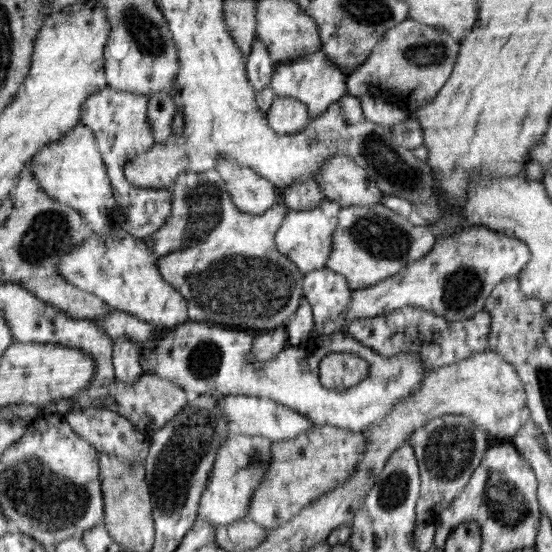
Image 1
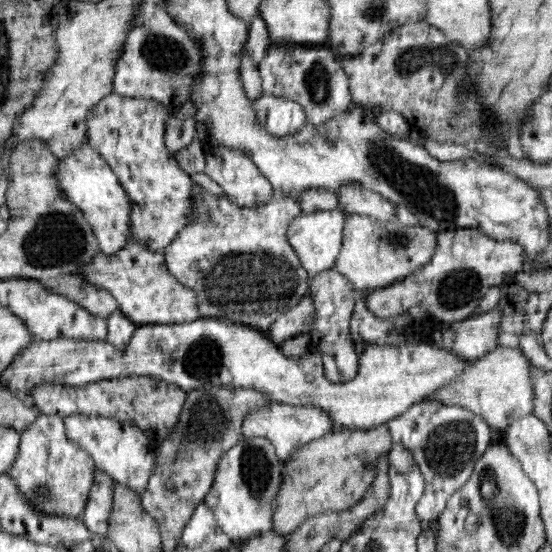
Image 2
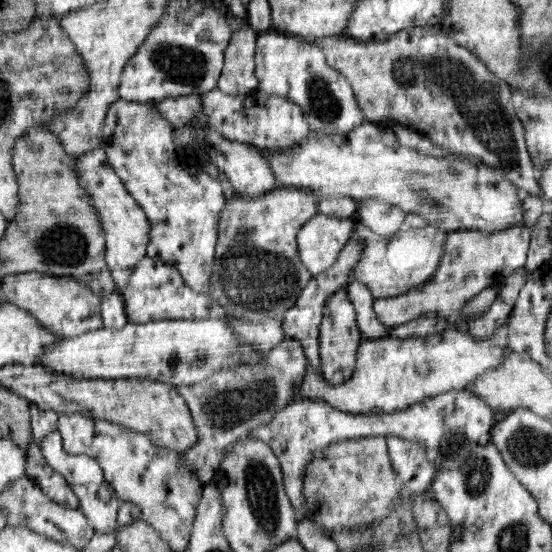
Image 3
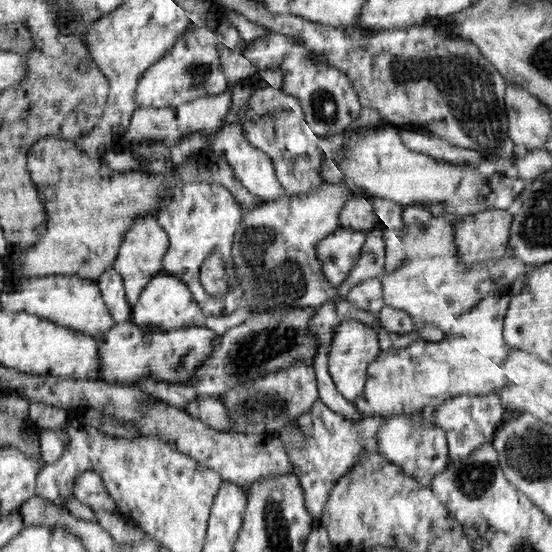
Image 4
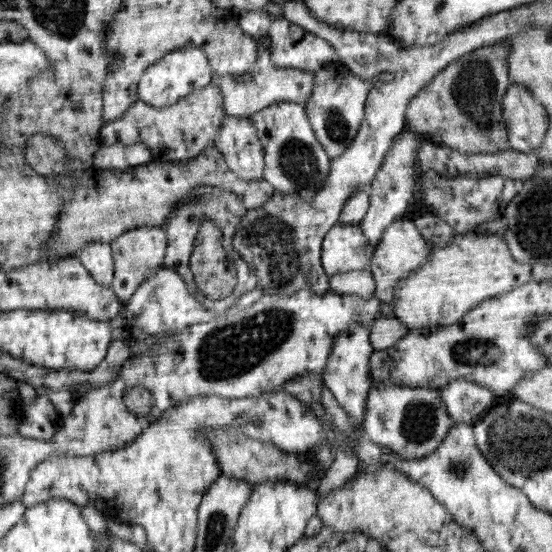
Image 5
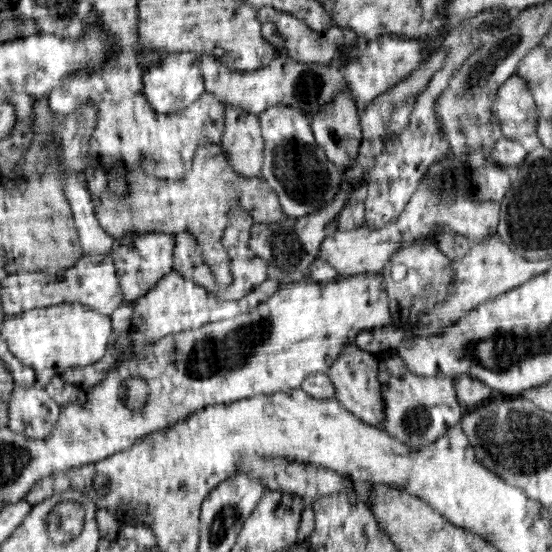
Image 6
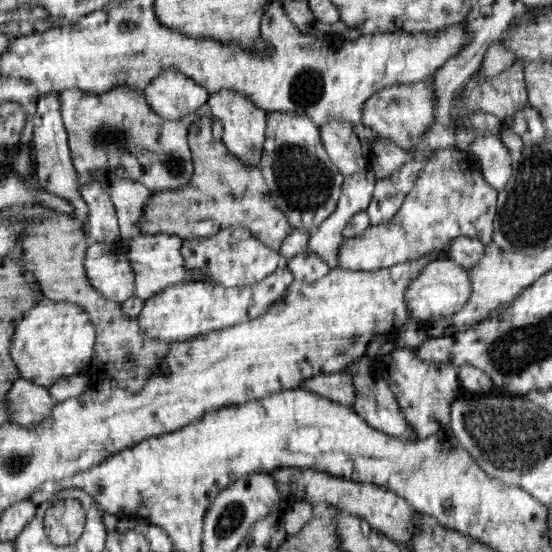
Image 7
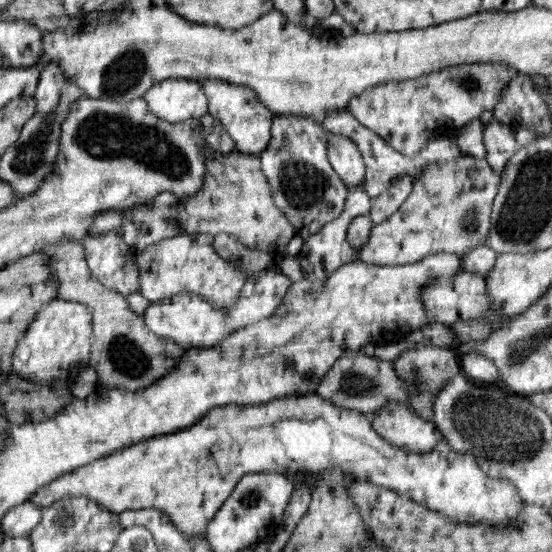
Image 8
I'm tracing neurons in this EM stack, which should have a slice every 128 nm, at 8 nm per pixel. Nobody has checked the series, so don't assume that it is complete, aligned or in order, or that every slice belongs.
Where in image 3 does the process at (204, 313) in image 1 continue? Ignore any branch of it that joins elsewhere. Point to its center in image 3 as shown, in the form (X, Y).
(258, 266)

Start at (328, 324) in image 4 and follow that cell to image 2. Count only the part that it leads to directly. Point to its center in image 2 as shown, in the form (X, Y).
(299, 320)

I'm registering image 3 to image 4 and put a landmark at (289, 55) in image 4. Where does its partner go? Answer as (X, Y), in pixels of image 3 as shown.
(297, 63)

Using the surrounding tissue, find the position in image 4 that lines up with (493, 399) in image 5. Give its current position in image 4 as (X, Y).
(501, 407)

